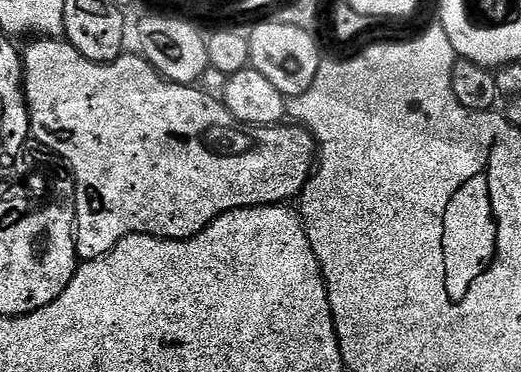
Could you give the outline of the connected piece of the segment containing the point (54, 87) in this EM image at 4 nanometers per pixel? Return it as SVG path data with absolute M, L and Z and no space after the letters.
M63 38L32 39L27 52L22 53L23 71L25 73L25 91L27 93L27 113L31 115L31 136L46 151L69 162L71 173L75 175L75 226L77 229L77 256L80 261L101 258L121 242L121 238L135 232L144 232L150 236L162 236L165 240L187 240L203 232L215 221L217 216L226 216L234 208L260 208L262 204L291 202L300 195L303 187L313 175L317 164L317 145L314 136L302 126L284 122L270 128L252 128L237 126L233 114L222 100L208 96L197 86L189 84L172 84L160 76L149 61L142 55L118 56L112 64L98 64L87 60Z

